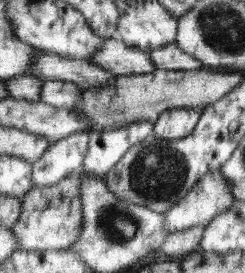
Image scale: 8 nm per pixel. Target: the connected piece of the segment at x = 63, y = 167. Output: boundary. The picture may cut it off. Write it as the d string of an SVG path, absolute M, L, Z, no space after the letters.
M76 132L50 142L45 152L32 163L32 186L51 186L73 172L78 173L88 149L89 133Z

